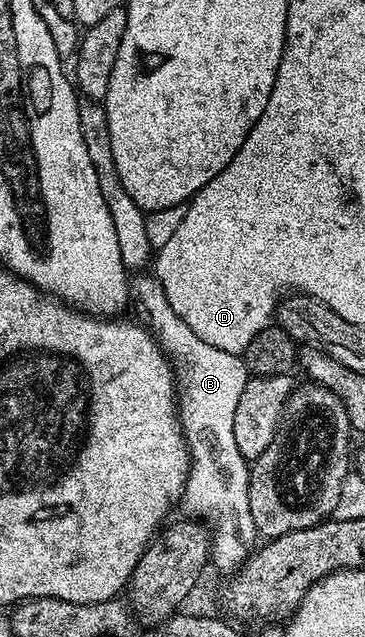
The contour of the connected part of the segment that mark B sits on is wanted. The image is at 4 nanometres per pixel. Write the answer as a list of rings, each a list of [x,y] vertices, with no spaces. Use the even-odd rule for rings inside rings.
[[[136,273],[129,280],[131,300],[135,304],[142,303],[142,311],[146,314],[145,326],[156,336],[158,344],[166,352],[167,359],[176,365],[176,375],[180,380],[182,435],[186,438],[186,450],[190,452],[190,472],[186,478],[186,488],[182,490],[181,506],[186,506],[187,516],[212,524],[210,558],[213,566],[218,566],[220,570],[226,571],[225,573],[237,572],[250,558],[255,546],[254,539],[256,540],[252,509],[248,509],[251,464],[240,453],[240,449],[236,449],[236,436],[232,434],[236,404],[240,401],[240,393],[244,393],[248,378],[246,360],[242,355],[224,353],[224,349],[215,349],[212,345],[200,341],[200,337],[196,337],[196,333],[192,333],[192,329],[188,329],[188,325],[184,325],[184,321],[176,317],[176,309],[172,309],[172,305],[168,305],[168,297],[164,297],[164,285],[160,285],[160,281],[152,273]]]

